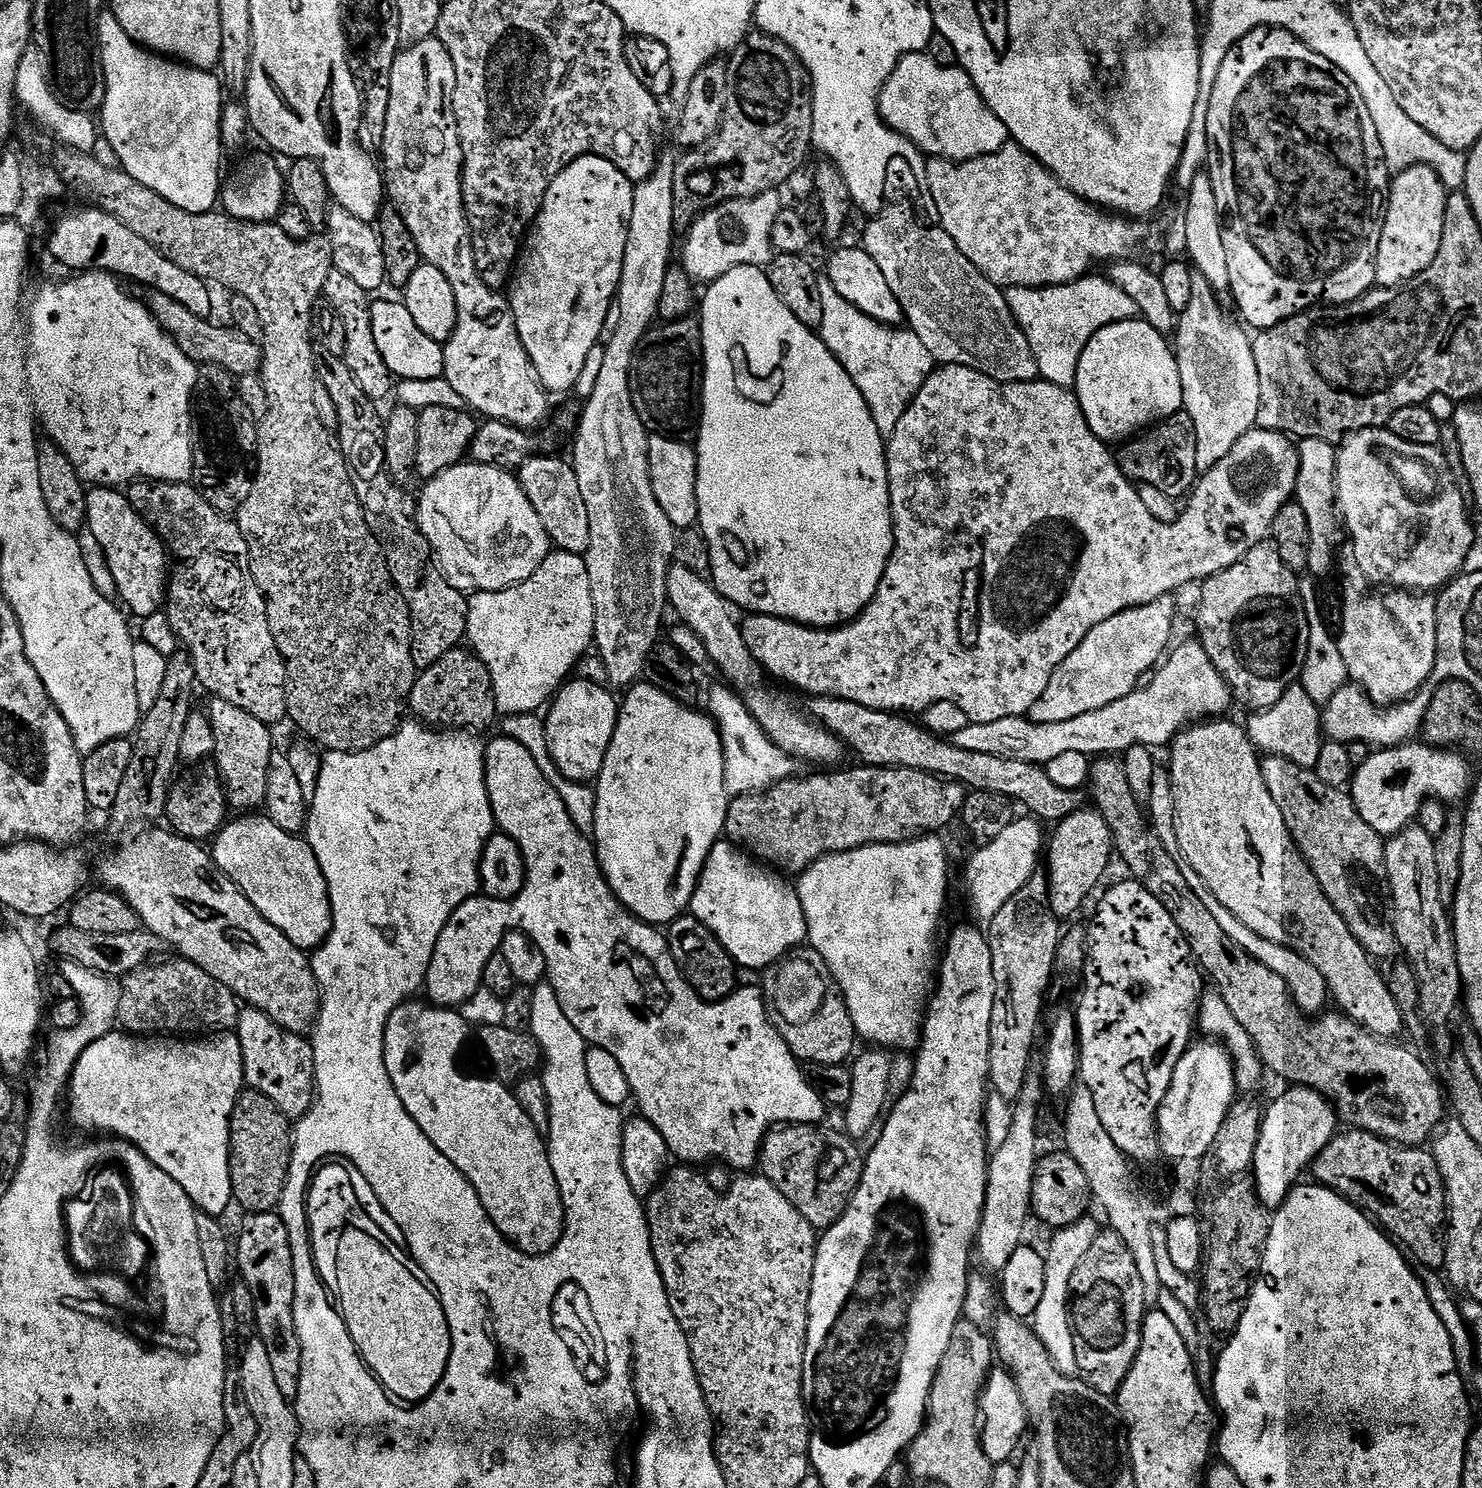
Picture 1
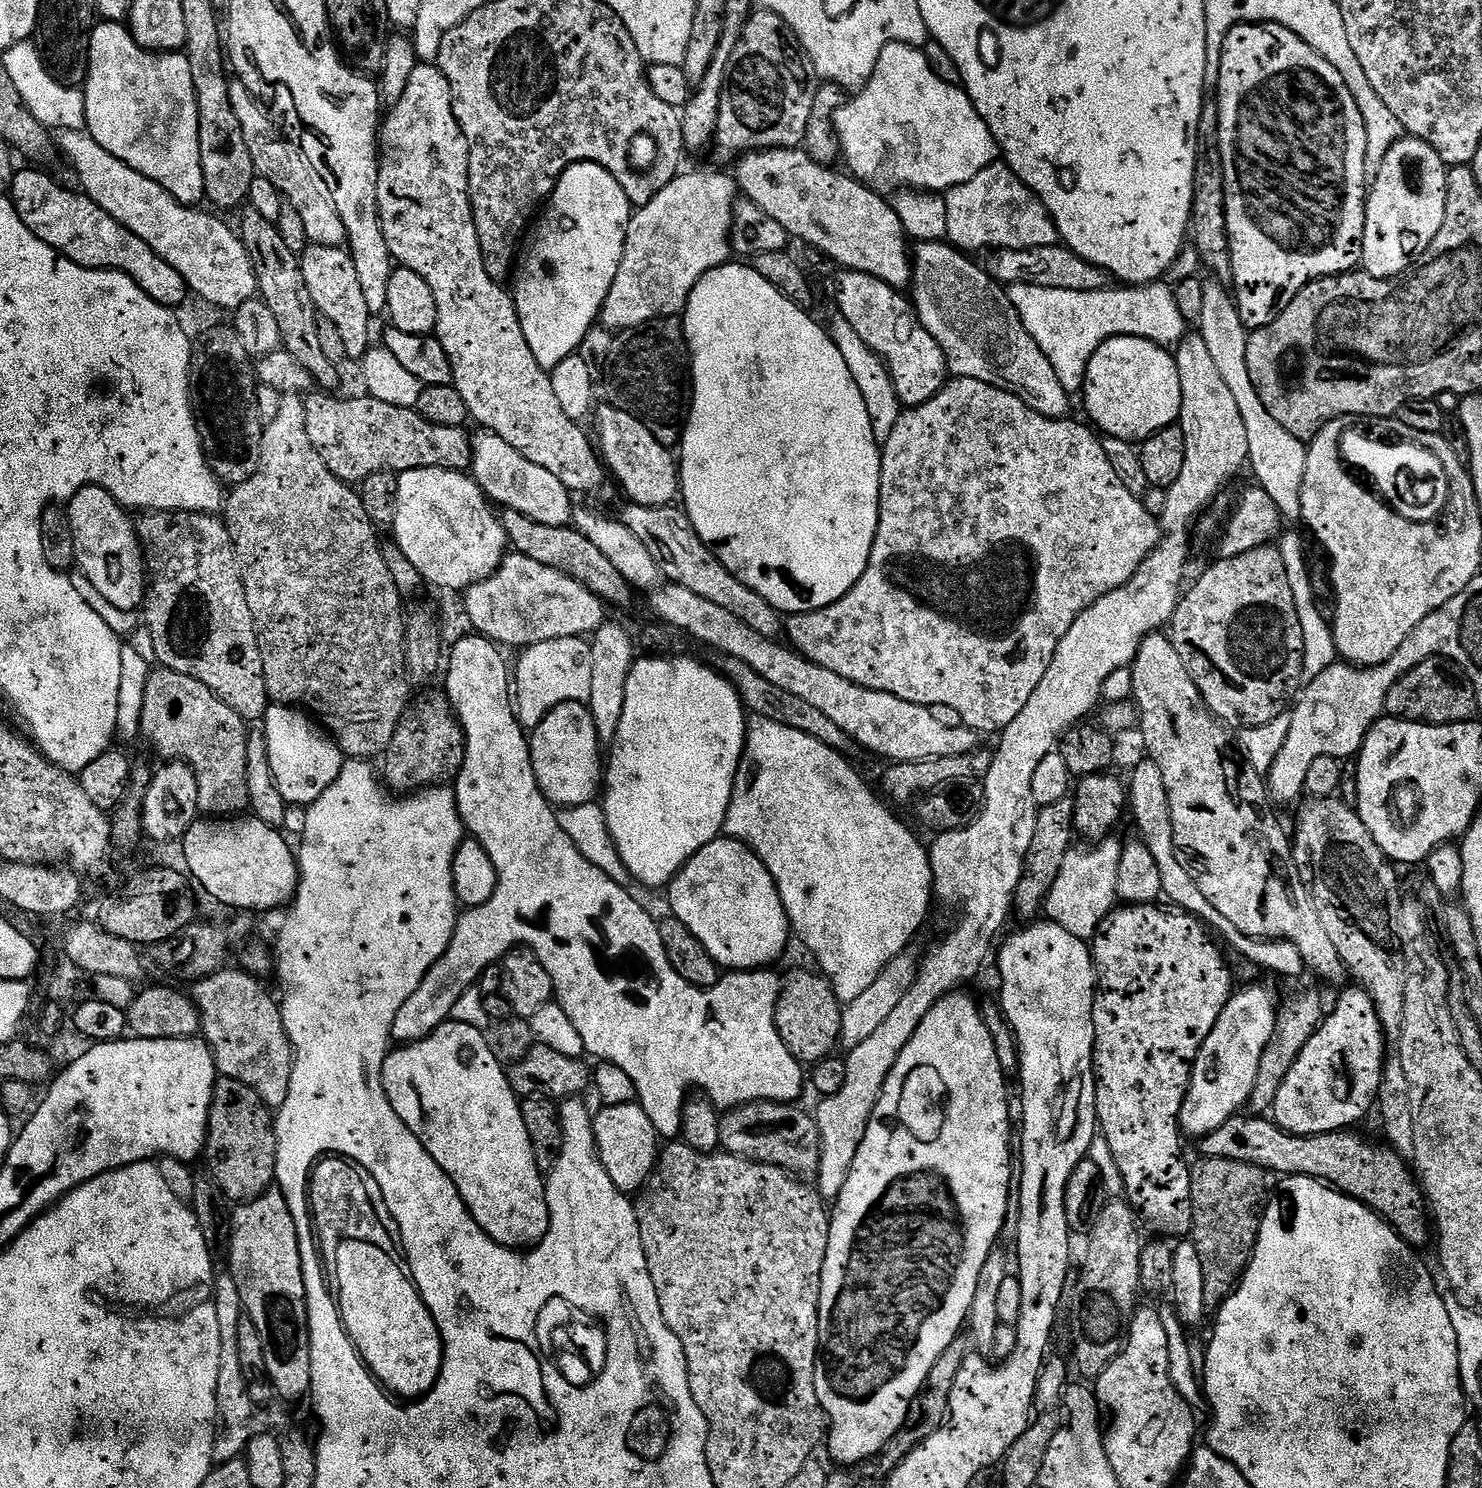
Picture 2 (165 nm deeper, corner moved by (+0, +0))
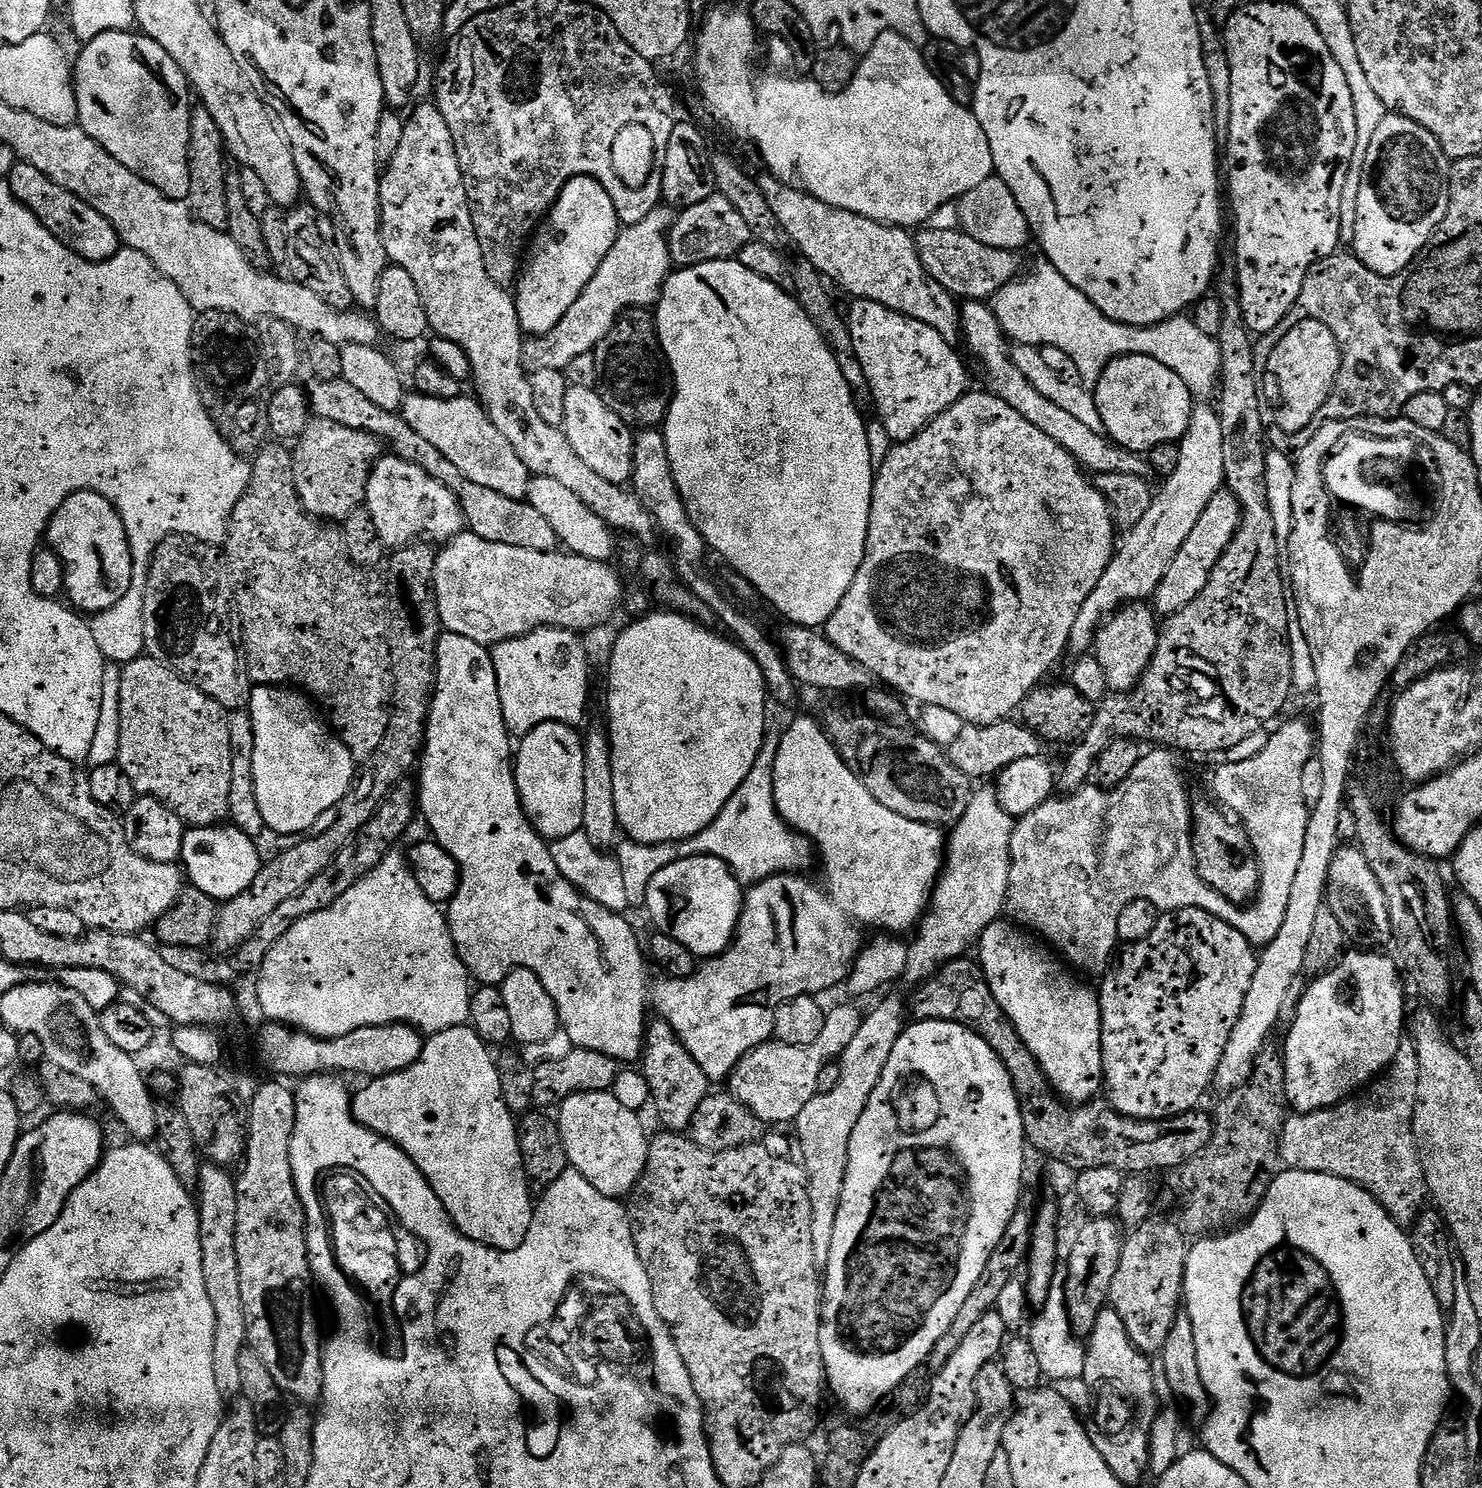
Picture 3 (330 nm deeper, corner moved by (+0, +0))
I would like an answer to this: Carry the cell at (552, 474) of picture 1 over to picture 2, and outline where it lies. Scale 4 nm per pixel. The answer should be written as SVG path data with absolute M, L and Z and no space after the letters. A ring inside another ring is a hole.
M484 430L477 433L472 442L470 472L489 501L510 510L518 510L518 514L526 514L526 518L534 518L534 522L542 526L569 526L573 523L573 493L566 486L562 486L562 482L558 482L554 474L522 458L522 454L518 454L518 450L510 446L510 442L502 442L502 438Z

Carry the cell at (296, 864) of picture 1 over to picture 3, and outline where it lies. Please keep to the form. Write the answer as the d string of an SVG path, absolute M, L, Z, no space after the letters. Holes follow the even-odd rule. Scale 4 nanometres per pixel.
M231 826L189 827L184 833L180 860L191 887L202 890L202 894L217 902L238 898L261 870L262 859L256 844L253 837Z

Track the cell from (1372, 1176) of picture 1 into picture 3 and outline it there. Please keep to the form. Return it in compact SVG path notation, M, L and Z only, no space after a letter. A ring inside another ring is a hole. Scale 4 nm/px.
M968 959L943 964L929 980L919 985L912 1004L910 1000L910 1012L916 1020L963 1022L995 1050L1016 1091L1029 1149L1037 1148L1045 1158L1061 1160L1077 1170L1110 1166L1125 1174L1156 1174L1159 1168L1179 1169L1208 1145L1214 1120L1201 1110L1183 1112L1165 1120L1135 1120L1124 1116L1104 1098L1075 1107L1065 1103L1038 1066L1038 1058L1030 1054L1030 1046L1022 1042L1022 1034L1014 1030L1014 1022L1010 1022L1006 1010L998 1006L998 998L994 998L994 990L990 990L979 963Z

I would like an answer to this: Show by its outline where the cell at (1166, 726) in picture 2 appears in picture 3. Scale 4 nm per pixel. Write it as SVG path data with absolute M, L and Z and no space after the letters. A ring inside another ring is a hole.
M1129 602L1123 605L1097 628L1094 655L1104 667L1106 682L1112 692L1129 693L1139 684L1141 675L1148 669L1156 653L1160 629L1157 613L1144 602Z

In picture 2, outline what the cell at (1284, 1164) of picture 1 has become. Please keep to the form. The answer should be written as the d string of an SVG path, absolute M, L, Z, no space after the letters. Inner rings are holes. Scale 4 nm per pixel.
M1359 986L1353 988L1345 987L1344 993L1340 996L1340 1001L1336 1004L1336 1009L1329 1011L1325 1015L1321 1025L1316 1029L1316 1033L1310 1038L1310 1042L1306 1042L1306 1046L1302 1046L1302 1054L1298 1054L1298 1062L1294 1062L1294 1070L1290 1070L1290 1074L1286 1074L1286 1082L1282 1082L1282 1090L1278 1090L1278 1098L1274 1098L1274 1106L1271 1115L1274 1122L1282 1130L1286 1130L1292 1136L1317 1136L1318 1134L1326 1134L1327 1132L1343 1132L1356 1126L1356 1123L1367 1114L1373 1111L1374 1105L1377 1103L1380 1095L1380 1082L1384 1078L1384 1061L1386 1059L1386 1041L1384 1039L1384 1027L1380 1025L1380 1019L1376 1016L1376 1007L1372 1001L1372 995Z

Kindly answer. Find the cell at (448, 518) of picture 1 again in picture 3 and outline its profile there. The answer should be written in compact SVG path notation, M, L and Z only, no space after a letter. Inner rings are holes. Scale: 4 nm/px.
M395 454L381 455L379 462L372 467L368 479L368 489L364 495L368 513L372 515L374 526L382 538L385 549L395 550L413 542L447 542L465 531L464 512L458 498L440 480L435 480L418 466L406 462Z

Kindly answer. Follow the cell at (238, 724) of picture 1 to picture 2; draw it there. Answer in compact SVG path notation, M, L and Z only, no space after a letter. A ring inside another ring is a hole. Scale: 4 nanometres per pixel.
M153 667L145 684L139 735L169 761L182 760L191 766L198 778L198 806L212 818L232 818L248 808L248 733L249 725L222 698L218 698L202 682L168 668Z

